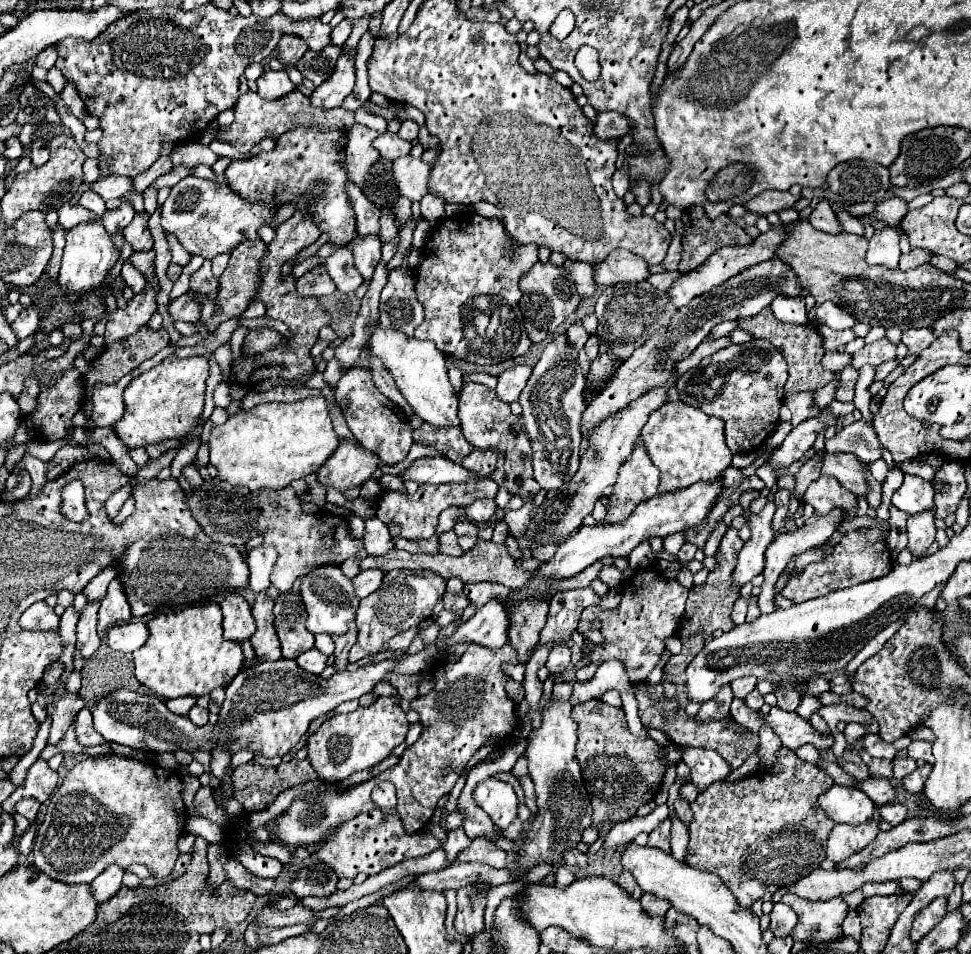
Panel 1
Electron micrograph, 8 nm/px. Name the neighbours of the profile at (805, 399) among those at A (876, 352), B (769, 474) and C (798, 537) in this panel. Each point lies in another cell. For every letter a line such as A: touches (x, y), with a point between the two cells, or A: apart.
A: apart
B: touches (808, 418)
C: apart

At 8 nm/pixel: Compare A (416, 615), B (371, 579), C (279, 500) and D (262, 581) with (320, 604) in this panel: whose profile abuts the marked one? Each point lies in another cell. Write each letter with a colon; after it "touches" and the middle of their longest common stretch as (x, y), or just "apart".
A: touches (356, 610)
B: touches (354, 590)
C: touches (322, 565)
D: apart

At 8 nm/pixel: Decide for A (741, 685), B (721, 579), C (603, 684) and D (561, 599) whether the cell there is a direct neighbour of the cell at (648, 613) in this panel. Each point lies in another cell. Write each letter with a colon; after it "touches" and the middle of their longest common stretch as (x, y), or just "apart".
A: apart
B: touches (683, 612)
C: touches (622, 666)
D: touches (600, 607)

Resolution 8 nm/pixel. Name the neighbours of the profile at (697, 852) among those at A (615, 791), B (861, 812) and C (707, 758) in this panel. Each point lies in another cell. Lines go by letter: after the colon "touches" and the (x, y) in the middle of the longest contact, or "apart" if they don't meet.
A: apart
B: touches (822, 808)
C: touches (711, 784)

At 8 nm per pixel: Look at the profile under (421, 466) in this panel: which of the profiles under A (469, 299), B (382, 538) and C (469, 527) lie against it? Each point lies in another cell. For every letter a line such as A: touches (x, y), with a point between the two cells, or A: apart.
A: apart
B: apart
C: apart

